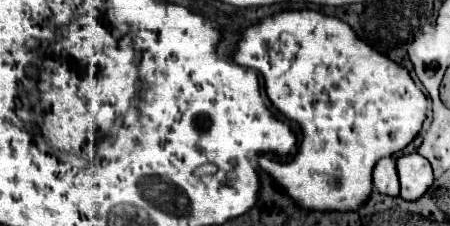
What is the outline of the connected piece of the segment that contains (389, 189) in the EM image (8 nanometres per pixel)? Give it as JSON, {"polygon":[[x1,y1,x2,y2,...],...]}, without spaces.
{"polygon":[[384,157,374,167,374,187,384,195,398,195,398,171,392,157]]}

